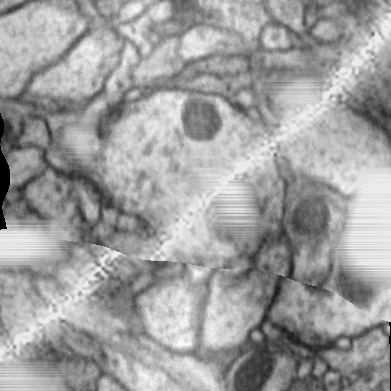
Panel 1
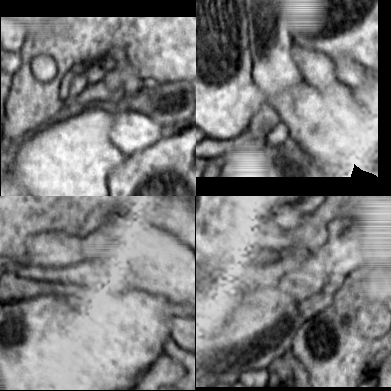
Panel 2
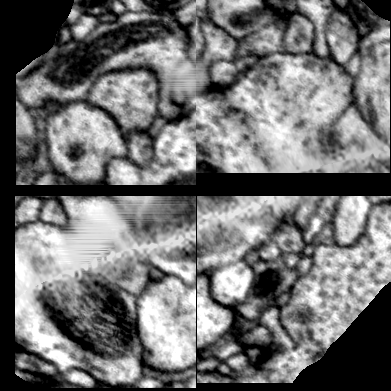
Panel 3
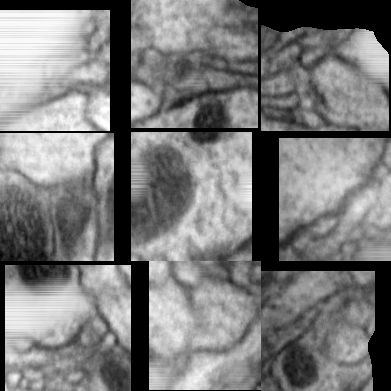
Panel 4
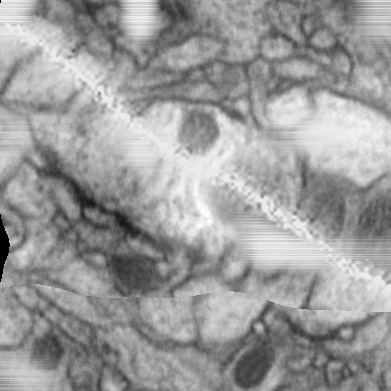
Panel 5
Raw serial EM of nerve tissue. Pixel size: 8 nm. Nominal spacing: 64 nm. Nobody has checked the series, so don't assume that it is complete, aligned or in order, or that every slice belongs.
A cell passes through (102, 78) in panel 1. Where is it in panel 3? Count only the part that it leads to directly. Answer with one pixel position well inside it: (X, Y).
(384, 88)

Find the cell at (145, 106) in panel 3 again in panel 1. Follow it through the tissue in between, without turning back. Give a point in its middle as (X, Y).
(170, 310)

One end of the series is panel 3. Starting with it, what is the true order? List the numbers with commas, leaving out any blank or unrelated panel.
3, 2, 4, 5, 1

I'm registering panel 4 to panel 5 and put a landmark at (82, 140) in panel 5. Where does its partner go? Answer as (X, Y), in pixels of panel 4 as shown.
(336, 152)

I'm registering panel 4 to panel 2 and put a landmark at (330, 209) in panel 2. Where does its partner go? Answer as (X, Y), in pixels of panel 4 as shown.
(344, 231)

